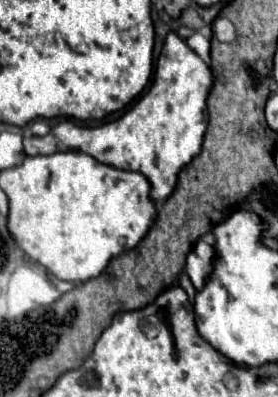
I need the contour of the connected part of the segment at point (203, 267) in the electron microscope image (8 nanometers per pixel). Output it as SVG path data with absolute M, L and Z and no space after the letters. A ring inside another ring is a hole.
M199 241L191 253L187 255L187 265L185 265L185 271L191 279L191 283L195 285L195 289L199 291L203 285L205 285L205 279L209 277L211 273L211 261L215 257L215 249L211 243L207 241Z

